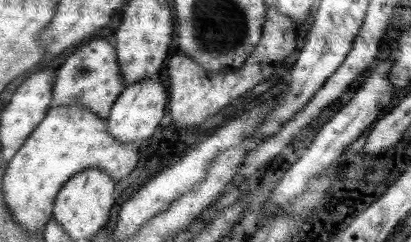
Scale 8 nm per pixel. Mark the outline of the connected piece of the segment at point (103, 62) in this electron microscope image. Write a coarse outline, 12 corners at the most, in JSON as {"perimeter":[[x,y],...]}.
{"perimeter":[[112,34],[55,70],[50,109],[107,119],[125,88]]}

